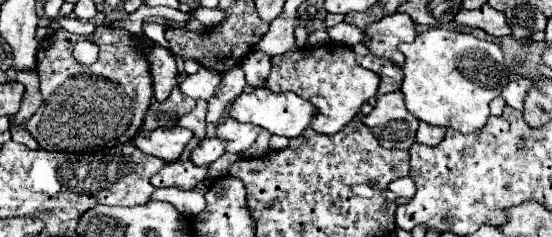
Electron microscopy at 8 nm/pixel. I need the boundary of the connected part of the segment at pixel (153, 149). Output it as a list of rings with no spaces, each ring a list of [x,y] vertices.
[[[182,126],[174,128],[156,128],[152,132],[140,132],[134,138],[134,144],[152,156],[158,156],[162,160],[178,160],[188,140],[194,136],[192,130],[186,130]]]

